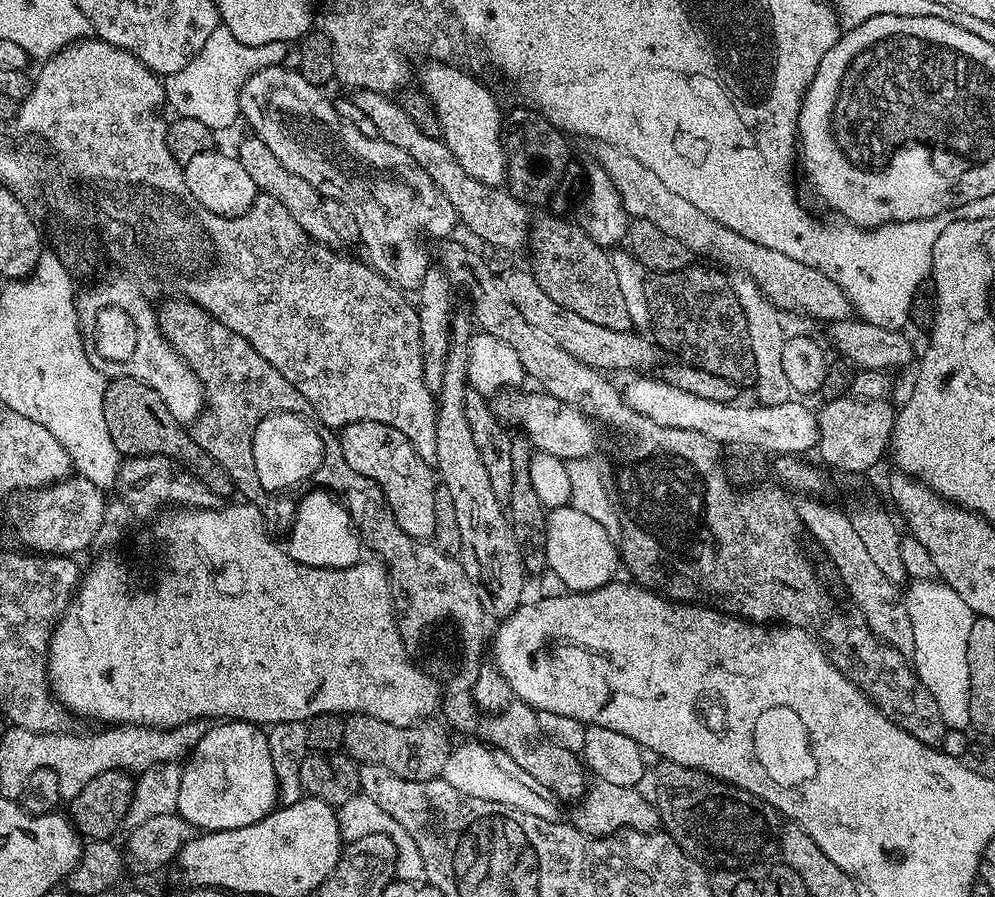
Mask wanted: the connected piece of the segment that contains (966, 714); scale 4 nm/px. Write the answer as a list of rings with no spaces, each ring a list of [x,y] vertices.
[[[936,578],[913,579],[908,592],[903,593],[904,605],[910,614],[910,622],[914,626],[914,650],[910,657],[916,669],[916,677],[930,690],[934,702],[938,702],[938,710],[942,713],[945,729],[964,730],[971,725],[970,718],[970,670],[968,669],[968,643],[970,642],[970,626],[974,614],[962,598],[949,584]]]

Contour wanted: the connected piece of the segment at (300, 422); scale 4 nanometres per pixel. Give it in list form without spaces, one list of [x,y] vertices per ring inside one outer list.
[[[274,412],[266,418],[260,420],[255,428],[253,436],[252,454],[254,458],[254,468],[258,474],[259,483],[268,492],[284,492],[288,487],[294,486],[304,480],[309,481],[317,472],[323,458],[322,434],[318,434],[315,428],[304,416],[294,415],[292,412]]]

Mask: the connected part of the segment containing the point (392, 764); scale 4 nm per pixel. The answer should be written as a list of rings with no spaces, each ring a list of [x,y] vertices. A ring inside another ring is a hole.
[[[352,714],[344,722],[343,751],[358,765],[386,766],[398,778],[407,780],[434,780],[443,773],[450,751],[448,736],[440,728],[431,728],[431,723],[421,722],[406,726],[390,726],[382,718],[370,718]]]

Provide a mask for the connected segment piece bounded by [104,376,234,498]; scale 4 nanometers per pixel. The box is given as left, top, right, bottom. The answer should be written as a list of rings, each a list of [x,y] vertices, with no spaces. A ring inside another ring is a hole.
[[[118,376],[109,379],[104,385],[104,413],[106,414],[106,430],[110,438],[114,438],[114,446],[121,457],[130,456],[169,456],[178,464],[183,464],[192,475],[221,498],[233,495],[232,479],[198,442],[194,442],[191,431],[176,421],[174,414],[166,410],[166,402],[158,398],[150,386],[138,382],[129,376]]]

